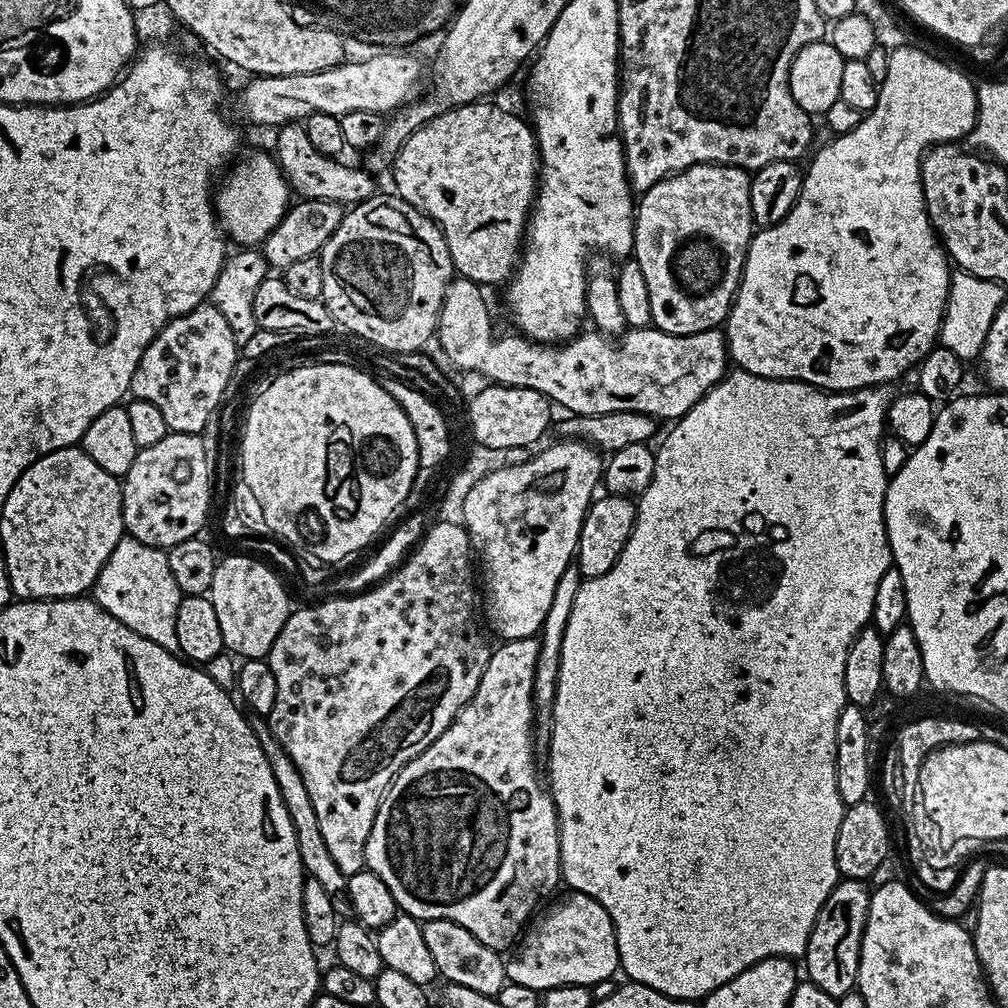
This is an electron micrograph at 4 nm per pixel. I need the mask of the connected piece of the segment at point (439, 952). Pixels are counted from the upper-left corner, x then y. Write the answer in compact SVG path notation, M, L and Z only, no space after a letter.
M425 920L422 924L422 938L434 957L437 973L449 984L470 986L478 994L497 997L506 983L506 960L497 949L486 946L462 926L449 920Z

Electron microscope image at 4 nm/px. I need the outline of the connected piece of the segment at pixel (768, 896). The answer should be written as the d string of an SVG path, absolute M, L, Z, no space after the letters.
M732 370L732 371L729 371L729 372L728 372L728 373L727 373L727 374L725 374L725 375L724 375L724 376L723 376L723 378L722 378L722 379L720 379L720 381L719 381L719 382L718 382L718 383L717 383L717 384L716 384L716 385L714 385L714 386L713 386L713 388L711 388L711 390L710 390L710 391L708 391L708 393L706 393L706 395L705 395L705 396L703 396L703 397L702 397L702 399L700 399L700 400L699 400L699 401L698 401L698 402L697 402L697 403L696 403L696 404L695 404L695 406L693 406L693 407L692 407L692 409L690 409L690 410L689 410L689 412L687 412L687 413L686 413L686 415L684 415L684 416L682 416L682 417L680 417L680 419L679 419L679 420L677 420L677 421L675 421L675 423L673 423L673 424L672 424L672 425L671 425L671 427L669 427L669 428L672 428L672 429L670 429L670 430L669 430L669 432L668 432L668 437L666 437L666 438L665 438L665 440L664 440L664 441L662 441L662 442L661 442L661 444L660 444L660 448L659 448L659 447L657 447L657 448L656 448L656 449L655 449L655 453L656 453L656 465L655 465L655 466L654 466L654 478L653 478L653 479L652 479L652 481L651 481L651 482L650 482L650 486L646 486L646 490L645 490L645 491L644 491L644 492L643 492L643 494L641 494L641 496L639 496L639 497L638 497L638 503L637 503L637 505L636 505L636 521L635 521L635 522L634 522L634 530L633 530L633 531L632 531L632 533L631 533L631 534L630 534L630 538L629 538L629 539L628 539L628 541L627 541L627 542L626 542L626 546L625 546L625 547L624 547L624 549L623 549L623 550L622 550L622 554L618 554L618 562L614 562L614 566L613 566L613 567L612 567L612 568L611 568L611 569L610 569L610 570L606 570L606 574L602 574L602 575L601 575L601 576L589 576L589 577L587 577L587 578L584 578L584 579L581 579L581 581L580 581L580 589L579 589L579 590L578 590L578 592L577 592L577 597L576 597L576 598L574 598L574 604L573 604L573 609L572 609L572 610L570 610L570 616L569 616L569 621L568 621L568 622L566 622L566 628L565 628L565 636L564 636L564 637L563 637L563 638L562 638L562 646L561 646L561 662L560 662L560 673L559 673L559 674L558 674L558 676L557 676L557 688L556 688L556 698L555 698L555 700L554 700L554 701L553 701L553 703L552 703L552 706L551 706L551 709L550 709L550 716L552 716L552 741L550 741L550 742L549 742L549 744L548 744L548 776L547 776L547 772L546 772L546 780L547 780L547 783L548 783L548 784L549 784L549 785L550 785L550 791L551 791L551 794L552 794L552 801L553 801L553 802L555 802L555 803L556 803L556 816L557 816L557 818L558 818L558 819L559 819L559 820L560 820L560 874L561 874L561 877L562 877L562 880L563 880L563 883L564 883L564 884L565 884L565 885L566 885L566 884L567 884L567 883L568 883L568 884L569 884L569 885L568 885L568 886L567 886L567 887L568 887L568 888L569 888L569 889L571 889L571 891L574 891L574 892L581 892L581 893L582 893L582 894L586 894L586 895L587 895L587 896L589 896L589 897L590 897L590 898L594 898L594 899L595 899L595 900L596 900L596 901L597 901L597 902L598 902L598 903L600 903L600 904L601 904L601 905L602 905L602 907L604 907L604 909L605 909L605 910L606 910L606 914L610 914L610 918L611 918L611 919L612 919L612 925L614 925L614 926L615 926L615 928L616 928L616 945L617 945L617 946L618 946L618 954L619 954L619 955L620 955L620 968L621 968L621 969L622 969L622 972L625 972L625 974L626 974L626 975L628 975L628 976L625 976L625 977L627 977L627 979L628 979L628 980L629 980L629 981L631 981L631 983L633 983L633 984L641 984L641 985L642 985L642 986L650 986L650 990L658 990L658 991L659 991L659 992L661 992L661 993L662 993L662 994L666 994L666 995L667 995L667 996L669 996L669 997L670 997L670 998L674 998L674 999L675 999L675 1000L691 1000L691 1001L693 1001L693 1002L700 1002L700 1001L703 1001L703 999L704 999L704 997L705 997L705 996L708 996L708 995L710 995L710 994L711 994L711 993L712 993L712 992L713 992L713 991L714 991L714 990L718 990L718 986L722 986L722 985L723 985L723 984L725 984L725 983L726 983L726 982L730 982L730 978L734 978L734 977L735 977L735 976L737 976L737 975L738 975L738 974L742 974L742 970L746 970L746 969L747 969L747 968L748 968L748 967L750 967L750 965L752 965L752 964L757 964L757 962L759 962L759 961L760 961L760 960L765 960L765 959L766 959L766 958L770 958L770 957L771 957L771 956L786 956L786 957L789 957L789 958L800 958L800 957L803 957L803 954L804 954L804 951L805 951L805 950L806 950L806 946L807 946L807 945L808 945L808 939L809 939L809 938L810 938L810 934L811 934L811 933L812 933L812 927L813 927L813 926L814 926L814 922L815 922L815 921L816 921L816 919L817 919L817 918L818 918L818 910L822 910L822 906L823 906L823 905L824 905L824 903L825 903L825 902L826 902L826 898L827 898L827 897L828 897L828 895L830 895L830 894L831 894L831 892L833 892L833 891L834 891L834 889L835 889L835 888L836 888L836 885L837 885L837 883L838 883L838 881L839 881L839 880L840 880L840 879L841 879L841 875L840 875L840 871L839 871L839 870L838 870L838 866L837 866L837 865L836 865L836 839L837 839L837 838L838 838L838 826L842 826L842 818L843 818L843 817L844 817L844 810L845 810L845 807L846 807L846 805L845 805L845 804L844 804L844 803L843 803L843 802L842 802L842 798L841 798L841 797L840 797L840 795L839 795L839 794L838 794L838 781L837 781L837 780L835 780L835 779L834 779L834 762L835 762L835 761L836 761L836 751L835 751L835 750L834 750L834 734L835 734L835 733L836 733L836 727L837 727L837 726L838 726L838 718L839 718L839 717L840 717L840 711L842 711L842 710L843 710L843 708L844 708L844 706L845 706L845 703L846 703L846 701L845 701L845 699L844 699L844 671L845 671L845 670L846 670L846 654L847 654L847 653L848 653L848 651L849 651L849 650L850 650L850 646L851 646L851 645L852 645L852 643L853 643L853 642L854 642L854 638L855 638L855 637L856 637L856 633L857 633L857 632L859 632L859 631L860 631L860 629L861 629L861 628L863 628L863 627L865 627L865 625L867 625L867 624L868 624L868 623L869 623L869 621L871 621L871 619L872 619L872 611L873 611L873 610L874 610L874 594L878 594L878 581L879 581L879 580L881 580L881 578L882 578L882 574L886 574L886 570L887 570L887 569L888 569L888 568L891 568L891 567L893 567L893 563L892 563L892 551L891 551L891 550L890 550L890 546L889 546L889 545L888 545L888 531L887 531L887 530L886 530L886 526L885 526L885 525L884 525L884 495L885 495L885 494L886 494L886 490L887 490L887 489L888 489L888 481L889 481L889 479L890 479L890 477L889 477L889 475L888 475L888 473L887 473L887 472L885 472L885 470L884 470L884 454L883 454L883 451L882 451L882 441L883 441L883 439L884 439L884 437L885 437L885 435L886 435L886 421L887 421L887 412L888 412L888 407L889 407L889 406L891 406L891 402L892 402L892 400L893 400L893 397L894 397L894 392L893 392L893 389L892 389L892 388L891 388L891 387L888 387L888 386L873 386L873 387L871 387L871 388L855 388L855 389L854 389L854 391L852 391L852 392L825 392L825 391L824 391L824 389L822 389L822 388L815 388L815 386L814 386L814 385L812 385L812 384L804 384L804 383L802 383L802 382L801 382L801 380L771 380L771 379L770 379L770 378L762 378L762 377L761 377L761 376L759 376L759 375L758 375L758 374L750 374L750 373L749 373L749 372L741 372L741 371L739 371L739 370Z

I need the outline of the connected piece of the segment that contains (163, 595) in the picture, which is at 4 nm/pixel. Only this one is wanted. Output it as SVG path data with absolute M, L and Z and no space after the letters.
M127 534L118 542L118 546L114 546L94 585L94 599L100 607L105 608L131 632L156 642L167 652L180 651L177 610L183 597L183 593L178 590L178 582L174 582L174 574L170 574L167 551L146 546L146 542L138 542L138 538Z

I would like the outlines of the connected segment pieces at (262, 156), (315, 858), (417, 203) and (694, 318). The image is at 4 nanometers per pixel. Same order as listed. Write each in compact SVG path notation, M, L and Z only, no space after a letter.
M256 152L245 160L239 160L231 165L230 171L223 177L224 185L220 192L218 188L215 193L214 211L231 243L233 240L236 246L260 246L290 207L290 185L280 171L280 165L269 153L267 156L264 152Z
M255 714L247 717L248 725L252 728L253 734L258 738L258 746L262 746L262 754L266 754L266 762L270 762L270 774L274 774L274 782L278 782L278 790L282 794L282 802L290 814L290 822L294 826L294 834L298 842L298 854L304 867L305 873L311 879L322 882L327 892L333 894L343 893L346 888L346 877L344 871L330 858L330 849L326 846L326 838L322 838L322 830L318 830L318 814L314 814L314 802L310 802L310 793L306 790L306 782L302 782L302 774L298 766L286 754L286 750L274 738L272 727L267 719Z
M473 102L470 104L459 104L456 108L449 108L446 112L439 112L433 120L427 120L400 148L400 153L390 165L392 180L396 183L395 191L410 206L414 206L418 211L425 212L435 224L442 230L446 238L446 246L450 246L450 258L452 267L465 280L473 280L475 284L487 286L487 284L500 284L513 279L518 267L518 257L522 252L522 241L526 236L526 225L530 215L530 209L534 204L536 185L538 183L538 149L536 147L536 133L530 127L529 121L520 116L515 116L512 112L507 112L504 108L499 108L492 102Z
M695 164L658 181L639 197L634 208L634 227L632 229L634 259L638 262L638 266L642 266L642 278L646 278L646 290L650 290L652 324L666 334L689 336L711 328L720 328L727 321L728 311L732 309L732 301L736 299L736 292L740 289L740 276L744 273L744 259L748 253L748 243L752 241L754 235L754 221L750 210L751 185L752 176L745 169L735 168L729 164Z

